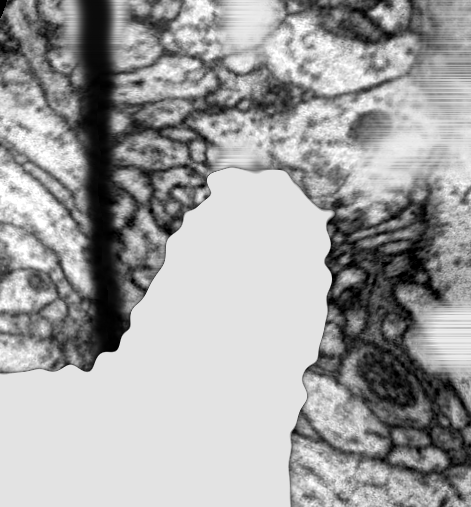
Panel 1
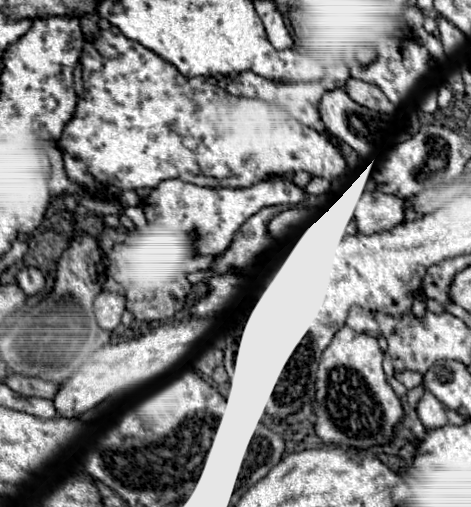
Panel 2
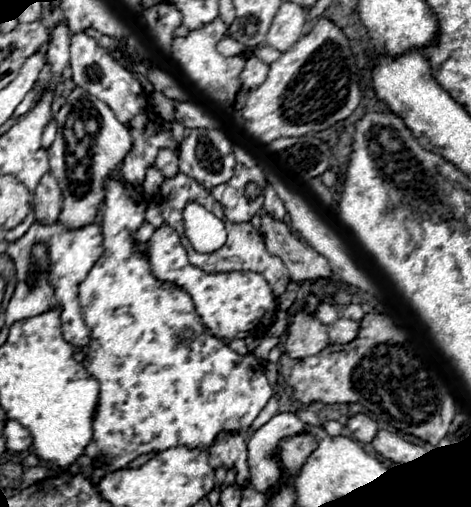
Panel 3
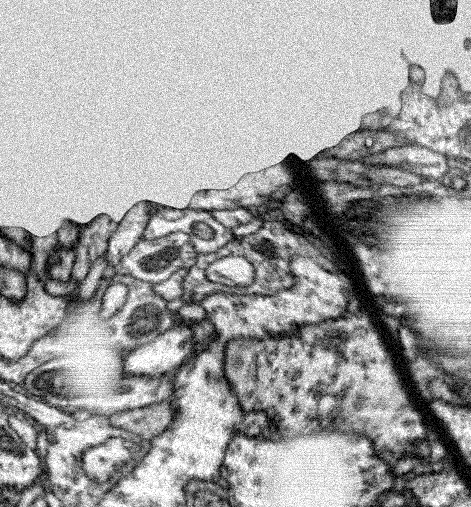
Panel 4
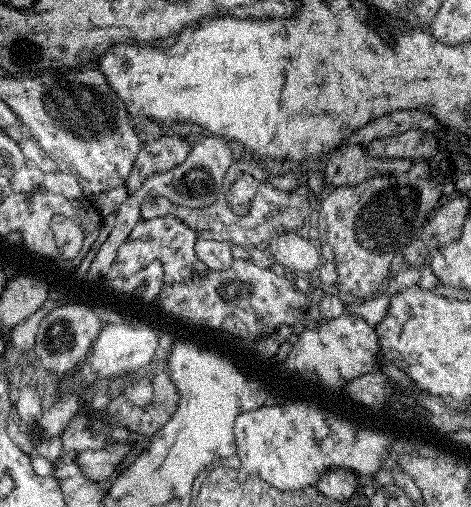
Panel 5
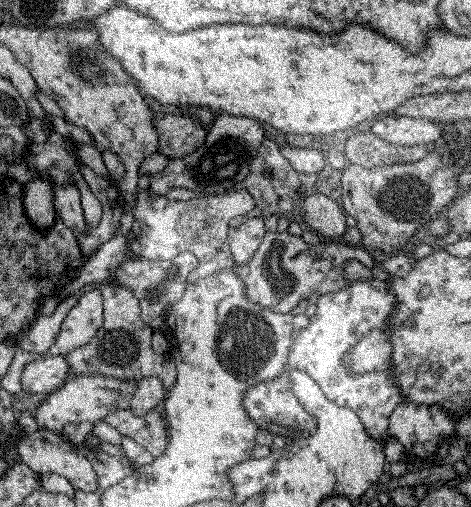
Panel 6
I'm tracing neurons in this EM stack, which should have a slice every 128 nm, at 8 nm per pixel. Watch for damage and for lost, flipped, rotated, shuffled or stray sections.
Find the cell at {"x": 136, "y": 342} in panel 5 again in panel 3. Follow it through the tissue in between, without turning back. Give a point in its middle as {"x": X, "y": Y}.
{"x": 170, "y": 386}

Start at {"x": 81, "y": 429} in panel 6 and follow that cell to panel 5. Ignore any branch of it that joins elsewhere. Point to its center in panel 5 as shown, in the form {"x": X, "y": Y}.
{"x": 55, "y": 422}

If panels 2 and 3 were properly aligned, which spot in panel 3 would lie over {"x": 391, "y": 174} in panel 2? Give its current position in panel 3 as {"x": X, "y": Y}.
{"x": 134, "y": 111}

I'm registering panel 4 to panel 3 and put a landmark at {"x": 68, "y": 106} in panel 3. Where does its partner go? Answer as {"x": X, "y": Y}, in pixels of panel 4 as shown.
{"x": 46, "y": 393}

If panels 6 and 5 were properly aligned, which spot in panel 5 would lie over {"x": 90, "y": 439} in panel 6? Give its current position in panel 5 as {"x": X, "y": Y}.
{"x": 92, "y": 415}

